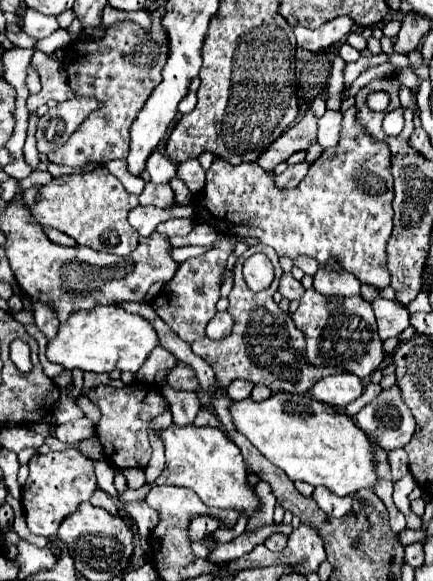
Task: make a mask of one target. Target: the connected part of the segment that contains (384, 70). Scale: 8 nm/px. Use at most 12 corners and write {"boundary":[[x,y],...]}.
{"boundary":[[390,61],[369,67],[361,73],[341,97],[353,97],[373,80],[391,76]]}

